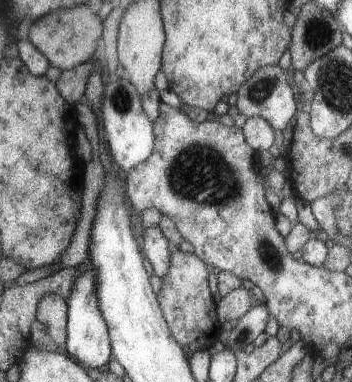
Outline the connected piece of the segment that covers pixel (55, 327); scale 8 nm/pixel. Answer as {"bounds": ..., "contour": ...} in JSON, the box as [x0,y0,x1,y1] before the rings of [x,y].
{"bounds":[36,294,66,353],"contour":[[[57,294],[43,295],[36,305],[36,320],[46,327],[52,343],[65,353],[66,301]]]}

